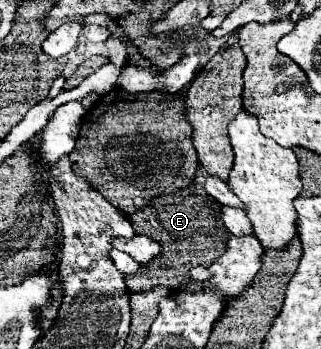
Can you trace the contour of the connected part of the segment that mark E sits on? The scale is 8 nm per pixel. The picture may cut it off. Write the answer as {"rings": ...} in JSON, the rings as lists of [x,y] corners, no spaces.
{"rings":[[[192,183],[178,193],[156,197],[146,209],[138,209],[138,213],[130,217],[130,223],[136,233],[150,237],[162,247],[160,255],[156,255],[146,265],[146,269],[124,275],[124,283],[130,293],[150,291],[160,285],[172,291],[180,289],[190,281],[190,269],[210,267],[226,251],[224,247],[230,237],[230,231],[222,225],[220,219],[220,203],[214,201],[214,197],[210,197],[200,183]]]}

